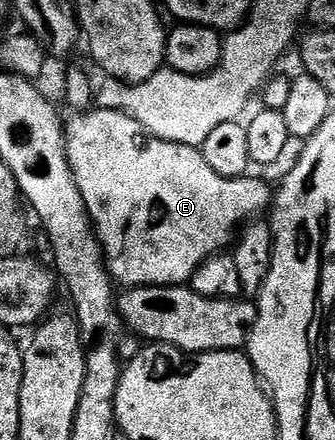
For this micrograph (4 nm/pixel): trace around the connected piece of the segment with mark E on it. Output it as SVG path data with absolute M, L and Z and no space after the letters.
M100 108L90 109L88 112L78 113L73 119L66 121L63 126L65 132L65 155L69 161L69 166L73 169L73 179L81 196L85 210L89 214L89 220L93 228L97 241L101 243L103 251L103 261L106 271L114 283L125 288L136 288L138 286L179 286L184 287L190 276L203 264L205 259L220 254L234 241L238 233L239 224L254 221L258 216L270 209L271 206L271 186L265 182L260 182L254 176L244 178L224 178L219 176L219 172L214 172L207 165L207 160L203 160L200 149L195 146L180 146L174 142L162 142L158 138L150 137L144 127L135 120L128 118L121 111L104 110Z

